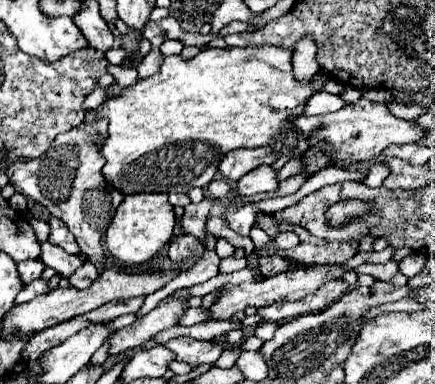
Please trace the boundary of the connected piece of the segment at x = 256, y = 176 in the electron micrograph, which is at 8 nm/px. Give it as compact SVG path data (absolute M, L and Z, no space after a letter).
M261 165L257 169L253 169L251 173L247 173L245 177L239 179L237 183L237 193L251 197L255 193L271 193L277 191L281 181L277 179L279 169L275 169L273 165Z

